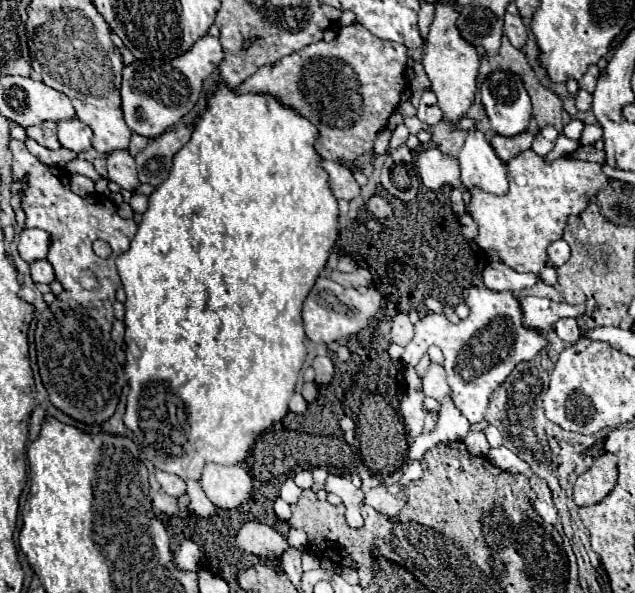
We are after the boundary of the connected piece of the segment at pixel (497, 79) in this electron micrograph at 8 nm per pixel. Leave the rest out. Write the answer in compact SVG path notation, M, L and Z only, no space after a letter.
M494 70L482 82L480 96L494 132L516 136L528 128L532 106L520 76L506 70Z

